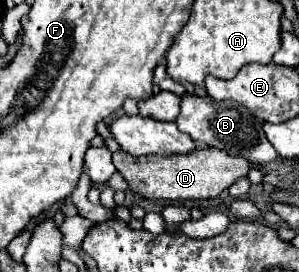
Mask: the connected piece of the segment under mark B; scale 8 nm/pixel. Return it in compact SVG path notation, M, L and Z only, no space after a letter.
M185 93L181 97L181 113L175 123L183 133L189 133L195 141L207 143L209 147L217 147L235 157L245 157L253 165L265 165L279 157L275 147L265 137L263 123L259 119L255 119L245 107L241 107L233 101L217 103L211 97L199 97L199 95Z

